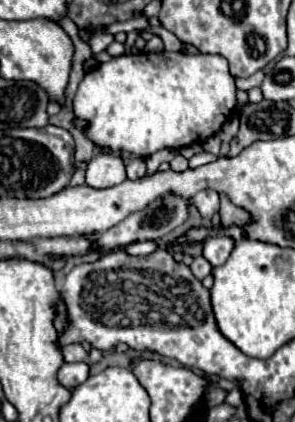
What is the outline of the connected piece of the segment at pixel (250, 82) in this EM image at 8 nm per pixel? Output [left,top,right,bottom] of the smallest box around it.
[235,72,265,90]

